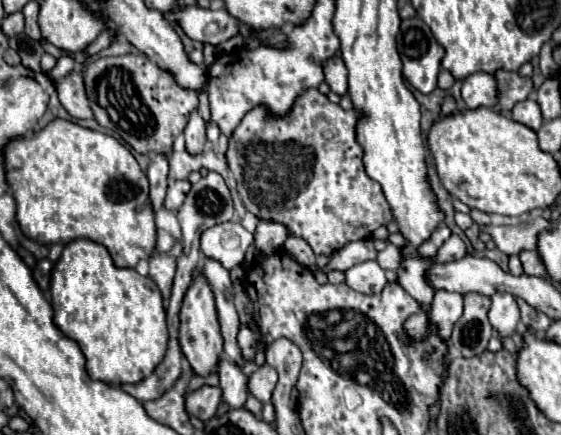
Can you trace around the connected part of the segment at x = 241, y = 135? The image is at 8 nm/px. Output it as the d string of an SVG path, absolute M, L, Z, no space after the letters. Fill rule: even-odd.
M306 89L296 97L286 115L272 115L266 105L250 109L228 139L226 161L236 179L236 189L244 207L258 219L282 223L290 235L298 235L310 243L314 255L334 255L352 241L372 237L378 227L394 221L390 205L382 195L382 187L370 179L362 167L362 147L354 135L358 111L344 111L318 89Z

